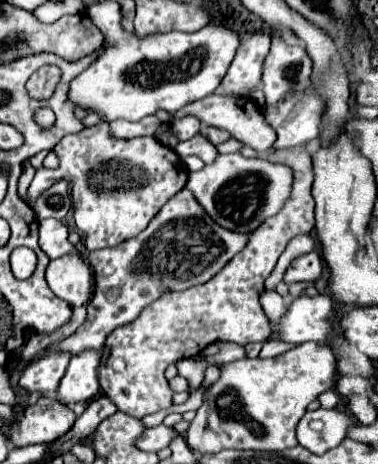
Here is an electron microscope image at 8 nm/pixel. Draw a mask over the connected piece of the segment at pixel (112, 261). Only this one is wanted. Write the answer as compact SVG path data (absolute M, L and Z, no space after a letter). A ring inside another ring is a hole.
M183 188L159 210L159 214L145 228L145 232L141 232L133 240L125 240L125 244L121 246L89 252L89 264L93 266L93 272L95 272L95 292L93 292L93 300L89 300L87 304L87 320L73 336L65 338L55 348L67 350L69 354L83 352L85 348L97 348L97 350L103 348L107 336L115 328L137 320L141 310L147 308L157 298L161 298L161 294L181 290L181 286L195 286L195 270L221 270L237 252L245 248L247 242L249 242L249 234L237 234L227 228L221 228L201 208L193 192L189 188Z

